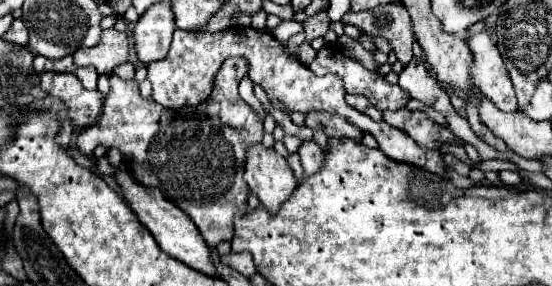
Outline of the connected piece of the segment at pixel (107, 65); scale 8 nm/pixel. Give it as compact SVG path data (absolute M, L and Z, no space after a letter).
M105 29L101 35L101 45L91 49L79 49L73 55L75 65L95 67L97 73L111 75L111 71L129 61L129 39L117 29Z

